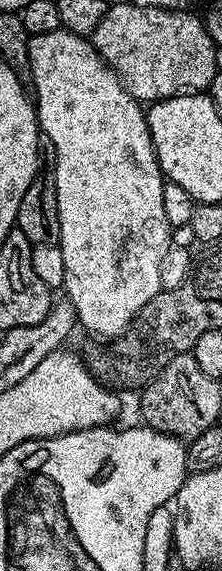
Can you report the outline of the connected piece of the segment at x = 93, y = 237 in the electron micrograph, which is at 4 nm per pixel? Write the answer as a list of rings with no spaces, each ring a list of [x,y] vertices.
[[[60,28],[53,33],[29,36],[31,88],[34,92],[36,119],[43,136],[50,139],[56,156],[56,198],[58,227],[64,268],[63,292],[74,307],[77,322],[96,337],[115,339],[161,291],[159,269],[162,255],[172,243],[172,226],[162,208],[166,180],[156,161],[146,109],[126,91],[120,76],[100,58],[91,40]]]

